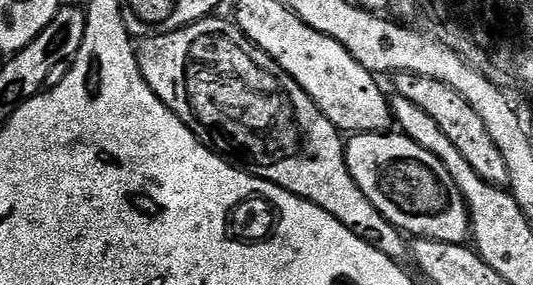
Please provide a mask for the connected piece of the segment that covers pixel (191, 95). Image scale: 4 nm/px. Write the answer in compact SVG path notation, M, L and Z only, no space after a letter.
M208 16L181 30L174 30L168 34L159 34L155 38L146 39L146 41L138 47L139 67L145 76L145 80L149 84L149 88L153 88L155 95L157 95L157 97L210 148L210 150L223 155L228 162L238 166L241 170L247 171L248 174L251 174L255 178L264 178L266 182L272 182L274 186L280 186L282 190L287 190L291 194L305 199L307 202L312 202L317 208L329 212L329 216L333 216L338 222L345 224L345 228L349 228L358 238L365 240L385 256L396 260L403 260L403 257L406 259L409 254L408 239L404 237L393 223L389 220L385 220L385 216L381 216L381 212L377 212L377 208L373 208L369 196L365 196L365 192L361 192L361 188L357 188L355 174L347 160L344 135L325 117L321 112L321 108L317 108L315 101L311 99L311 97L307 95L307 93L305 93L305 91L303 91L265 51L261 48L257 48L257 44L253 44L240 32L239 27L235 25L234 21L227 19L226 22L225 19L217 17L218 16Z

